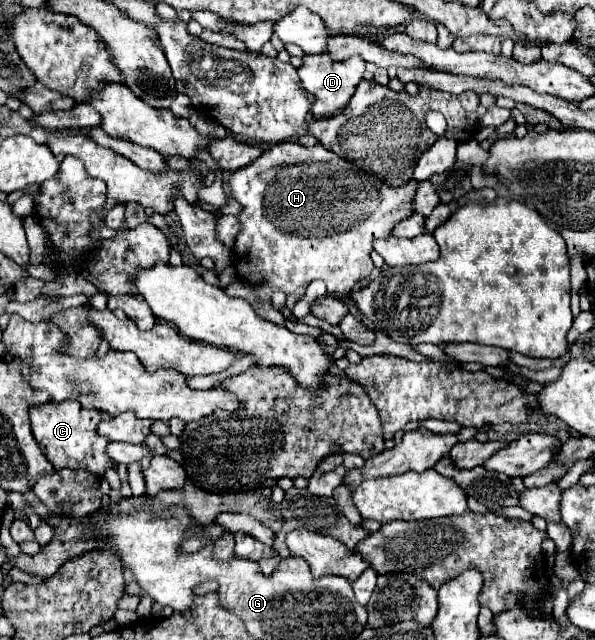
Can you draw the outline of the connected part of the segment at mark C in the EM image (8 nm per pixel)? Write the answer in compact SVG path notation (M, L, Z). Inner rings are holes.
M66 400L58 404L48 402L42 406L30 408L34 438L56 470L62 470L62 468L88 470L96 476L104 476L106 468L116 470L114 460L110 462L110 456L106 456L106 444L110 442L104 436L98 436L98 424L102 420L110 420L110 416L98 410L84 410L76 400Z

